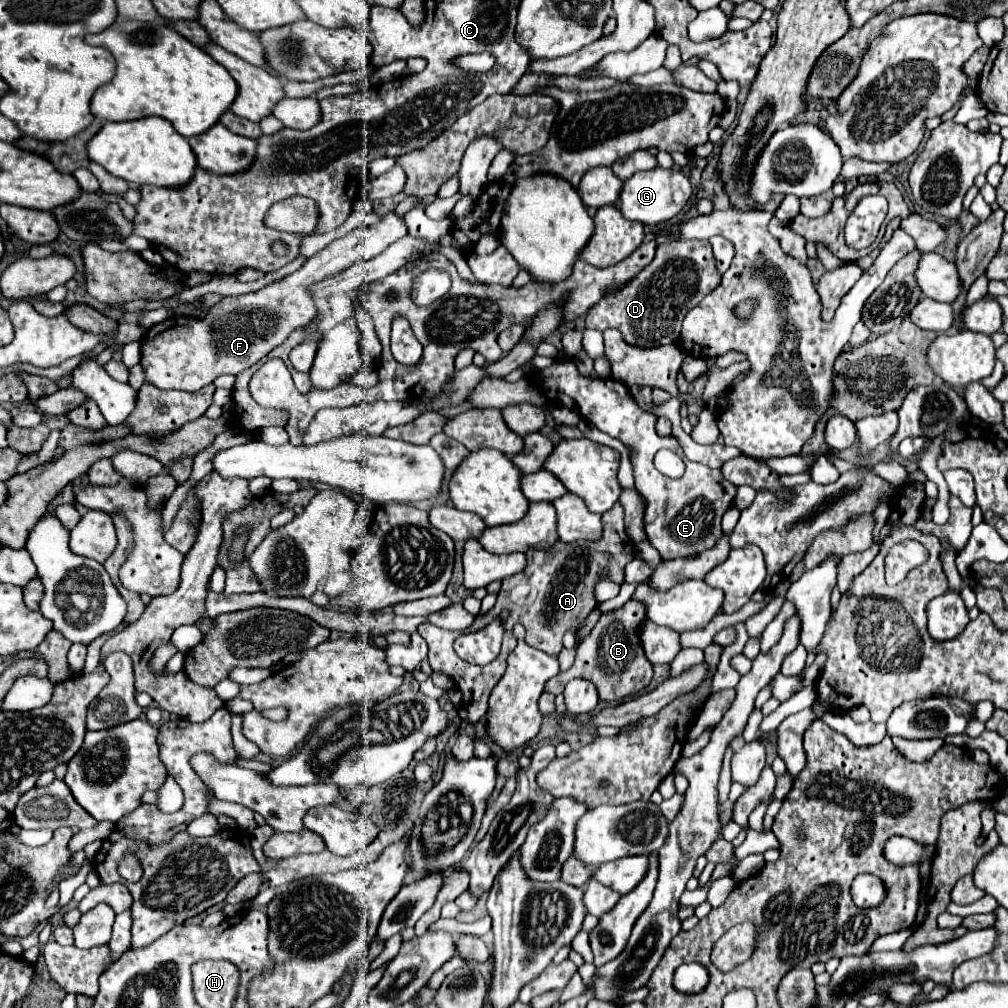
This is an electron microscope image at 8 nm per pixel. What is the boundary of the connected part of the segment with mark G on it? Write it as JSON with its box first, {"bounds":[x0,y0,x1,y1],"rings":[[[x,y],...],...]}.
{"bounds":[617,167,693,225],"rings":[[[655,167],[651,171],[639,171],[637,175],[633,175],[633,179],[625,181],[617,207],[621,209],[623,217],[629,221],[639,221],[643,225],[659,225],[679,215],[691,195],[693,189],[687,175],[673,169]]]}

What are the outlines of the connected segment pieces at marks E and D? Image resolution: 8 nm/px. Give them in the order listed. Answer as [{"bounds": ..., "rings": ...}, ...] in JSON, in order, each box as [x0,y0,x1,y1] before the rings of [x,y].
[{"bounds":[537,361,737,557],"rings":[[[555,361],[549,369],[537,373],[537,381],[541,381],[543,393],[549,399],[555,401],[561,393],[569,395],[587,421],[591,421],[599,431],[623,441],[633,449],[631,463],[635,471],[635,487],[647,499],[645,533],[661,557],[693,557],[717,543],[721,537],[721,519],[725,511],[733,507],[737,493],[737,487],[721,475],[721,469],[711,469],[703,463],[685,459],[687,471],[681,479],[669,479],[661,475],[653,465],[655,453],[659,449],[681,453],[681,447],[675,437],[659,437],[655,433],[657,419],[641,411],[629,389],[615,379],[589,379],[577,371],[573,361]]]},{"bounds":[587,239,721,347],"rings":[[[669,239],[657,247],[653,261],[643,267],[629,283],[603,295],[587,311],[587,329],[605,331],[615,327],[623,333],[623,339],[637,347],[657,347],[677,343],[681,323],[689,309],[701,303],[715,287],[721,285],[721,273],[715,267],[715,257],[709,241],[679,241]]]}]

